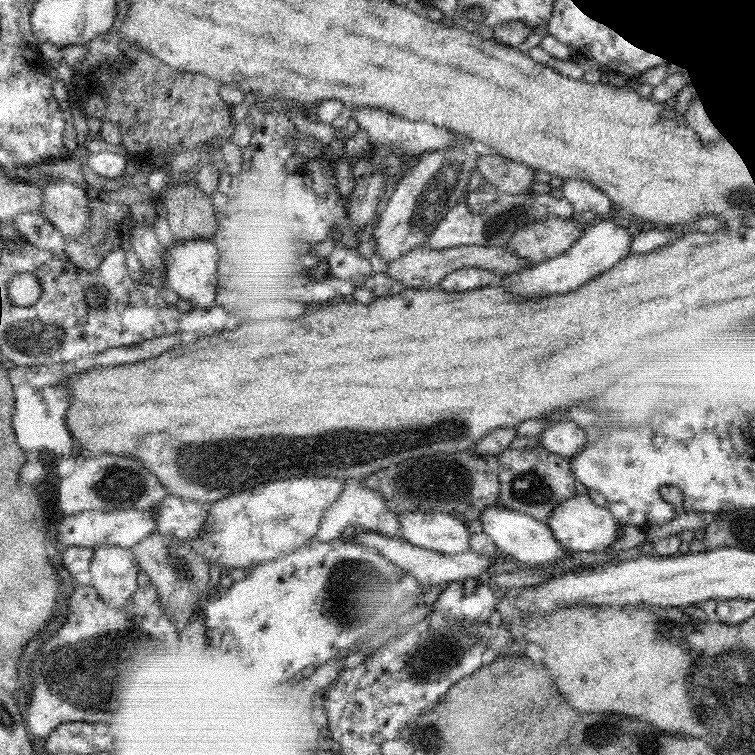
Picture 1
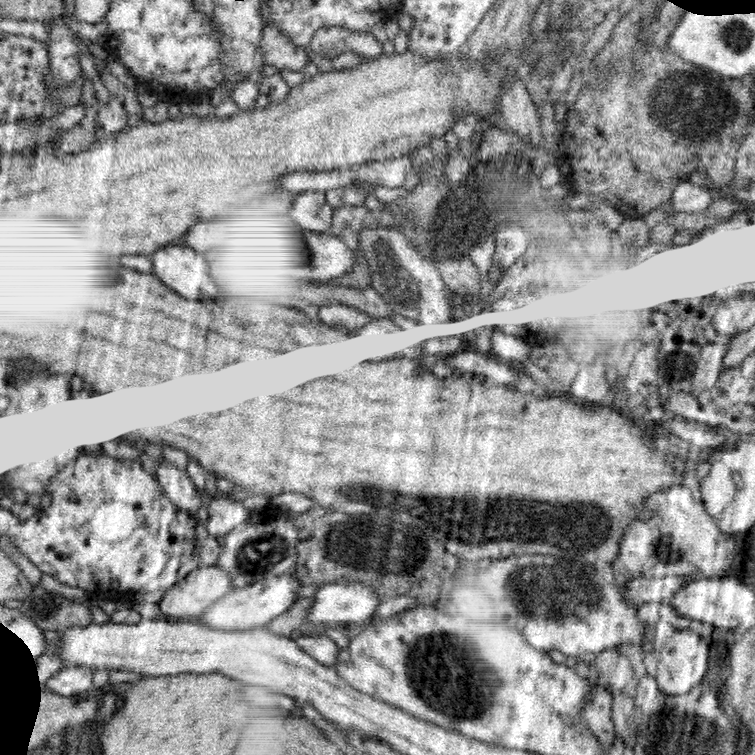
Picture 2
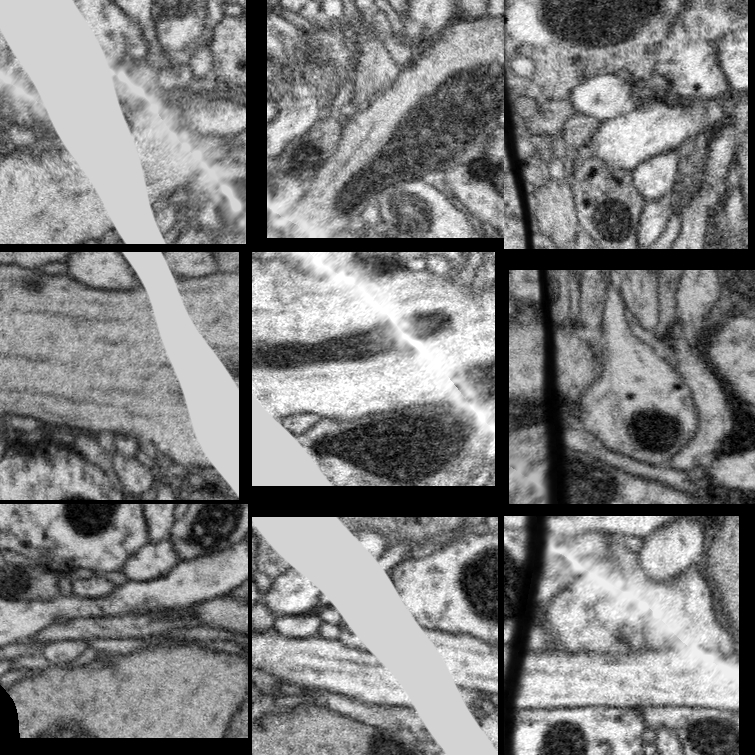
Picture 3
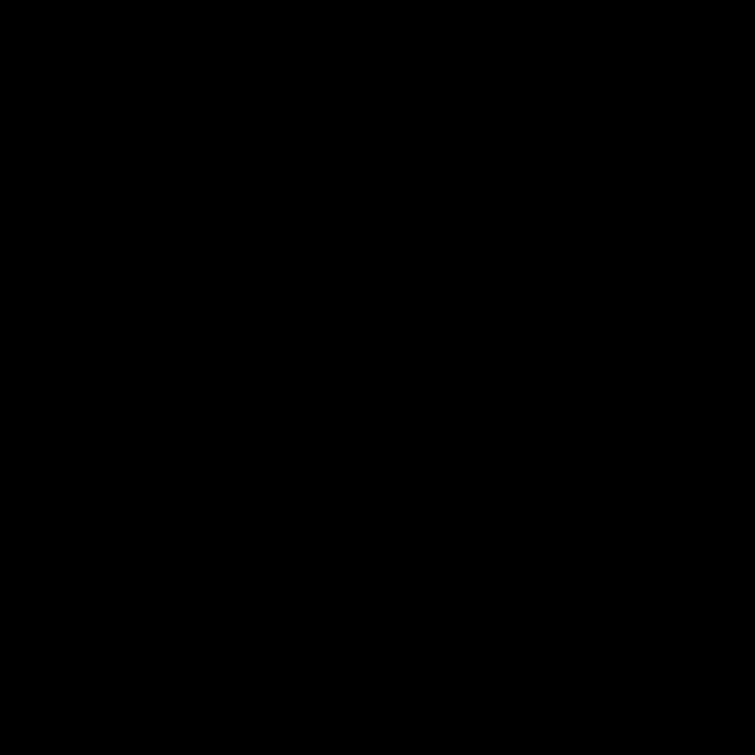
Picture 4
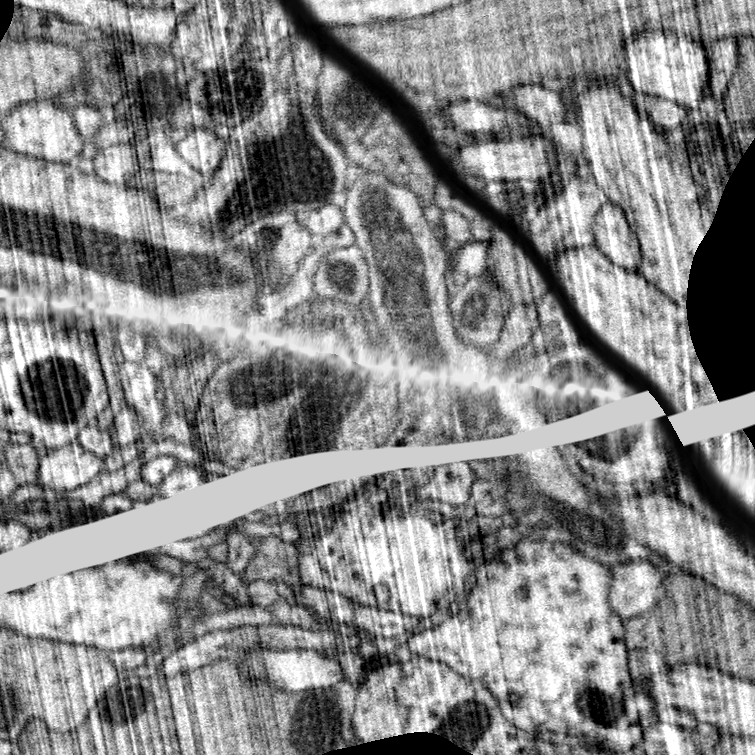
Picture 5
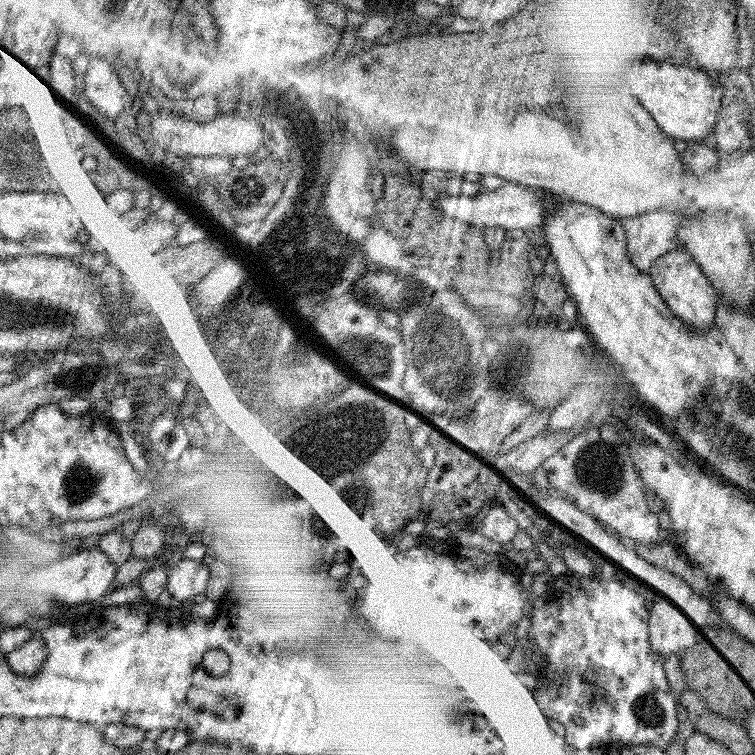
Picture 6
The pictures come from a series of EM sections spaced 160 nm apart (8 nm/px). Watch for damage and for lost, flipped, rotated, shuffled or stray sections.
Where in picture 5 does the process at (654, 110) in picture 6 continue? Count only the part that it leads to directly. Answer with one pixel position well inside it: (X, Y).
(660, 63)

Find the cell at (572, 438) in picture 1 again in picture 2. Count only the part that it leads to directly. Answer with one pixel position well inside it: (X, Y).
(223, 516)

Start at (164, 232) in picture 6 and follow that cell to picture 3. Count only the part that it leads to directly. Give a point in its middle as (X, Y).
(189, 256)

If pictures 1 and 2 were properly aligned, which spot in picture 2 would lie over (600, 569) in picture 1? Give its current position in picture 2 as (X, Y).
(202, 625)

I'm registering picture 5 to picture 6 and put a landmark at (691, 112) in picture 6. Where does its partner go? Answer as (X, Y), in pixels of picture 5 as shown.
(655, 72)

